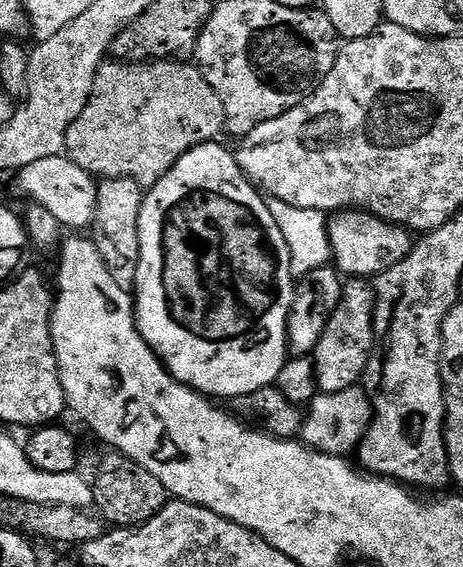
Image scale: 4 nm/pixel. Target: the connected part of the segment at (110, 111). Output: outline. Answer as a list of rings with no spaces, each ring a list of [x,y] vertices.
[[[152,60],[149,62],[104,61],[93,80],[91,95],[81,112],[81,116],[77,120],[73,120],[73,124],[67,133],[66,157],[70,158],[72,162],[76,162],[85,173],[94,176],[96,179],[130,180],[144,188],[150,188],[157,184],[157,180],[161,180],[168,174],[173,168],[173,164],[177,164],[177,160],[181,160],[181,156],[185,156],[185,152],[189,152],[198,146],[203,146],[206,142],[216,141],[220,137],[218,134],[222,135],[224,133],[227,124],[225,108],[221,104],[221,96],[217,96],[217,92],[213,92],[213,88],[209,88],[209,84],[203,79],[203,74],[199,70],[198,65],[190,64],[191,66],[186,66],[187,64],[183,60]]]

